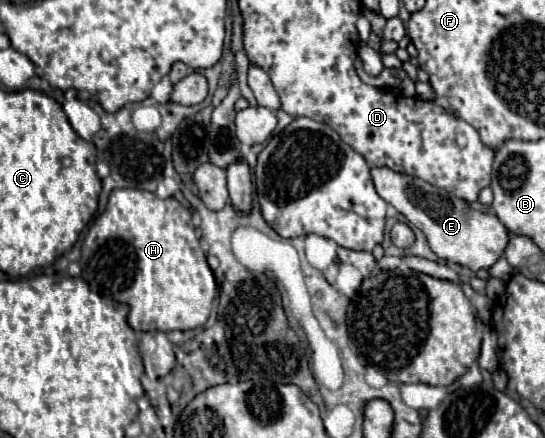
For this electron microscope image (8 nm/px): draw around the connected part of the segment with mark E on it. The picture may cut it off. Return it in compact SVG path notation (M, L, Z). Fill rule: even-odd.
M386 166L372 168L370 176L374 180L376 192L426 234L428 244L438 254L438 258L478 272L480 268L490 268L504 254L508 232L494 214L478 212L462 198L456 198L452 192L440 190L420 178L388 170Z

